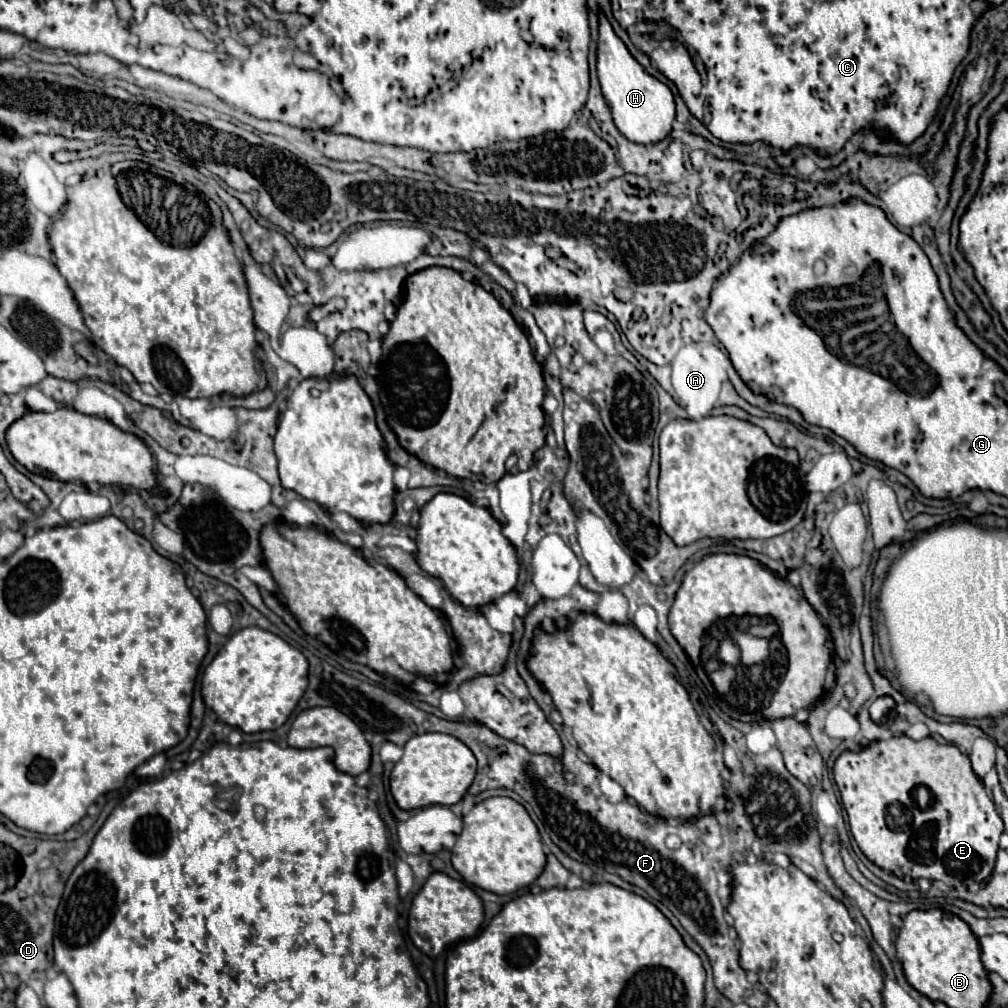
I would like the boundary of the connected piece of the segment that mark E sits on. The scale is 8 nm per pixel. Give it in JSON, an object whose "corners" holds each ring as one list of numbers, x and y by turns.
{"corners":[[909,736,877,740,861,752,841,752,833,766,833,778,855,842,879,868,891,870,899,878,941,880,947,886,969,880,981,882,993,874,1003,822,993,800,987,796,983,782,973,772,967,754,963,754,955,744,939,744,931,736,919,742]]}

